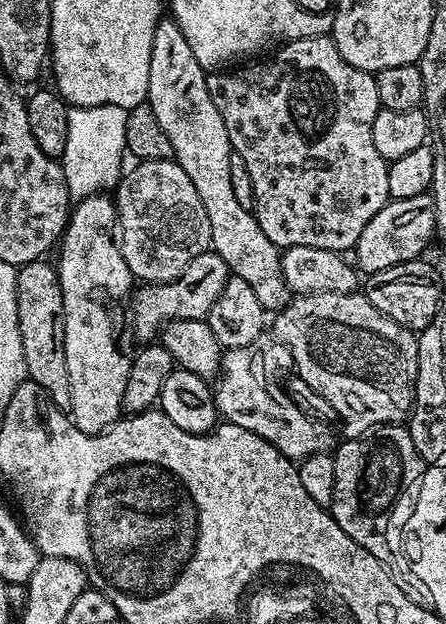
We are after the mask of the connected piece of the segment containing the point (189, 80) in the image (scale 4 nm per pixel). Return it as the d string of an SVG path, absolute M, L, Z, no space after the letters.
M163 19L156 27L155 39L152 41L151 71L149 72L147 104L155 111L155 119L159 119L159 127L167 131L167 139L171 139L173 157L187 171L187 179L195 183L195 191L203 199L203 207L209 212L209 221L214 230L221 231L225 225L225 249L223 256L230 274L243 279L255 291L255 299L267 311L284 310L290 304L291 290L285 281L285 272L281 269L282 250L267 235L263 235L263 227L259 227L256 216L245 210L246 202L237 196L231 181L230 158L233 146L229 144L227 127L223 123L223 115L215 107L209 94L209 77L207 71L191 55L191 47L187 47L187 39L183 39L183 31L179 31L176 21Z

